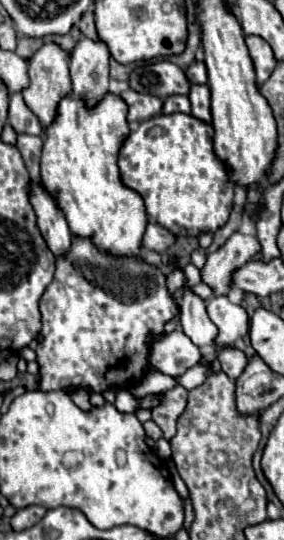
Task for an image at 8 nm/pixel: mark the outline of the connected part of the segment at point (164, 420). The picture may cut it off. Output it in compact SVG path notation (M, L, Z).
M177 385L169 391L159 393L159 397L161 401L151 409L151 415L153 421L163 429L165 439L171 439L171 435L175 435L175 419L183 413L187 405L187 389Z

